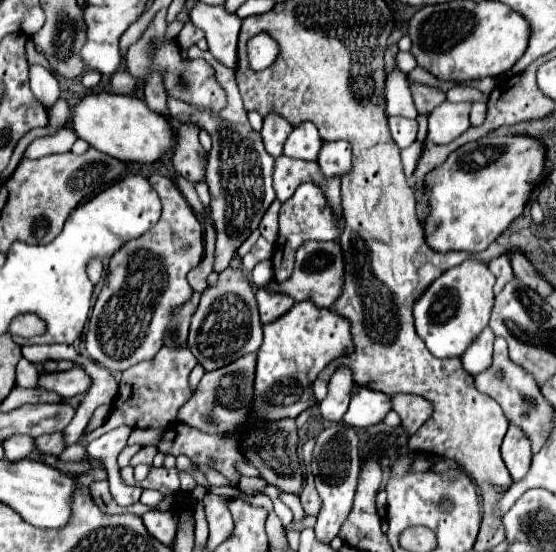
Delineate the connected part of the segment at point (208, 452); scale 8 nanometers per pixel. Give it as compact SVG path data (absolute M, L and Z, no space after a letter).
M174 422L164 430L164 438L158 444L158 450L164 454L184 454L194 464L210 464L222 472L232 484L240 480L234 464L244 460L238 454L238 448L230 438L214 438L214 434L202 434L182 422Z

